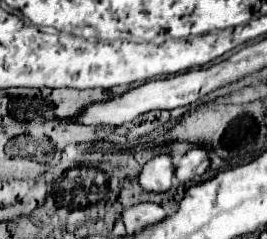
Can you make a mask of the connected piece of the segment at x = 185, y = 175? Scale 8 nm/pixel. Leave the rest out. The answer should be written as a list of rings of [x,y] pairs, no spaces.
[[[192,148],[188,150],[184,156],[178,158],[176,162],[176,178],[180,182],[190,182],[194,180],[196,176],[204,174],[210,166],[210,158],[208,158],[208,150],[206,148]]]

